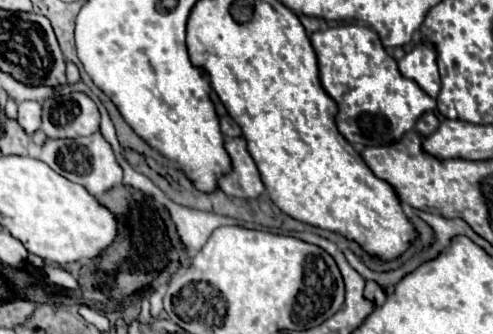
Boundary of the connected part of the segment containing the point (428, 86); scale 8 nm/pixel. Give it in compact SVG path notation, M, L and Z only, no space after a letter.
M420 41L410 53L398 61L400 73L414 79L430 97L440 93L440 73L438 73L438 51L432 43Z

